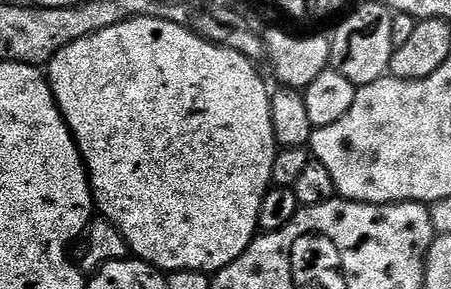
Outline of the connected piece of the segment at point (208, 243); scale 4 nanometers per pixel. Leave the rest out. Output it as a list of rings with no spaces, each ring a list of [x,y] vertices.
[[[134,18],[128,22],[117,24],[113,28],[105,28],[93,36],[85,36],[57,52],[53,60],[47,63],[45,73],[47,81],[51,83],[51,91],[55,97],[55,103],[59,105],[59,110],[63,113],[63,119],[71,129],[71,134],[75,137],[75,143],[79,146],[79,151],[83,157],[83,162],[87,166],[87,178],[91,181],[91,197],[95,199],[98,213],[112,222],[121,232],[121,236],[127,241],[128,251],[141,262],[148,262],[160,272],[170,272],[173,270],[201,270],[204,272],[214,272],[233,264],[249,248],[249,244],[257,237],[259,230],[259,213],[261,212],[261,200],[267,195],[267,191],[272,189],[271,177],[273,176],[273,160],[277,153],[277,143],[273,132],[273,116],[271,115],[271,95],[272,91],[267,90],[261,75],[255,71],[256,63],[250,58],[241,56],[241,52],[230,50],[224,46],[214,46],[201,36],[197,36],[192,30],[187,30],[181,24],[169,24],[169,20],[157,20],[156,18]]]

